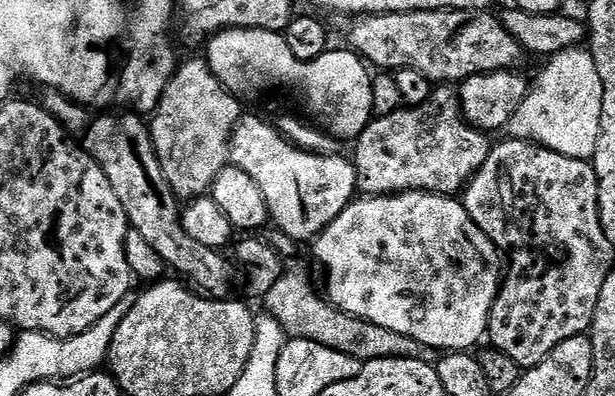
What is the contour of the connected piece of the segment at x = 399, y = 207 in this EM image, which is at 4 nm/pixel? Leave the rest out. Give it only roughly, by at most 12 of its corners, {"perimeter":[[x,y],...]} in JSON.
{"perimeter":[[366,196],[311,245],[328,303],[449,352],[502,253],[459,199]]}

